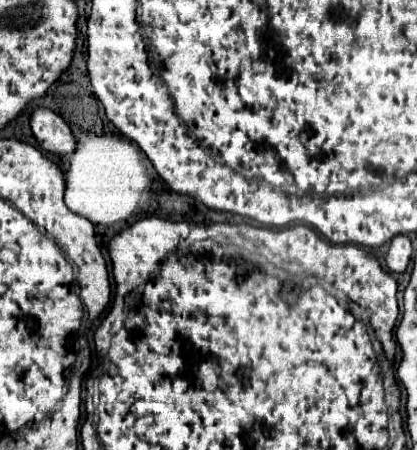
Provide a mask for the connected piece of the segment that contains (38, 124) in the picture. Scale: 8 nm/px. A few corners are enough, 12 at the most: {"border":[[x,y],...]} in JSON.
{"border":[[51,109],[31,115],[41,149],[53,155],[75,151],[69,125]]}

